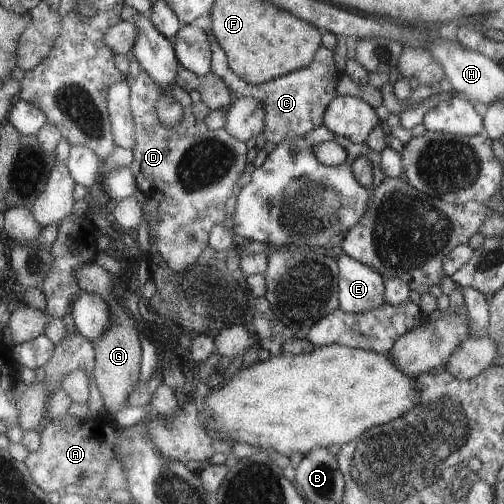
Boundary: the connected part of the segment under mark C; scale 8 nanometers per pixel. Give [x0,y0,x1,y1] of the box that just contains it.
[204,26,340,147]

